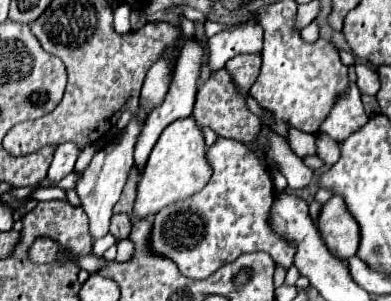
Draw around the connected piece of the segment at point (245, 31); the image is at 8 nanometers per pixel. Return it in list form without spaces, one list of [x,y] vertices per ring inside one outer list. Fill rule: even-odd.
[[[247,21],[237,29],[227,29],[209,39],[209,65],[221,69],[229,59],[243,53],[261,53],[263,29],[257,21]]]

